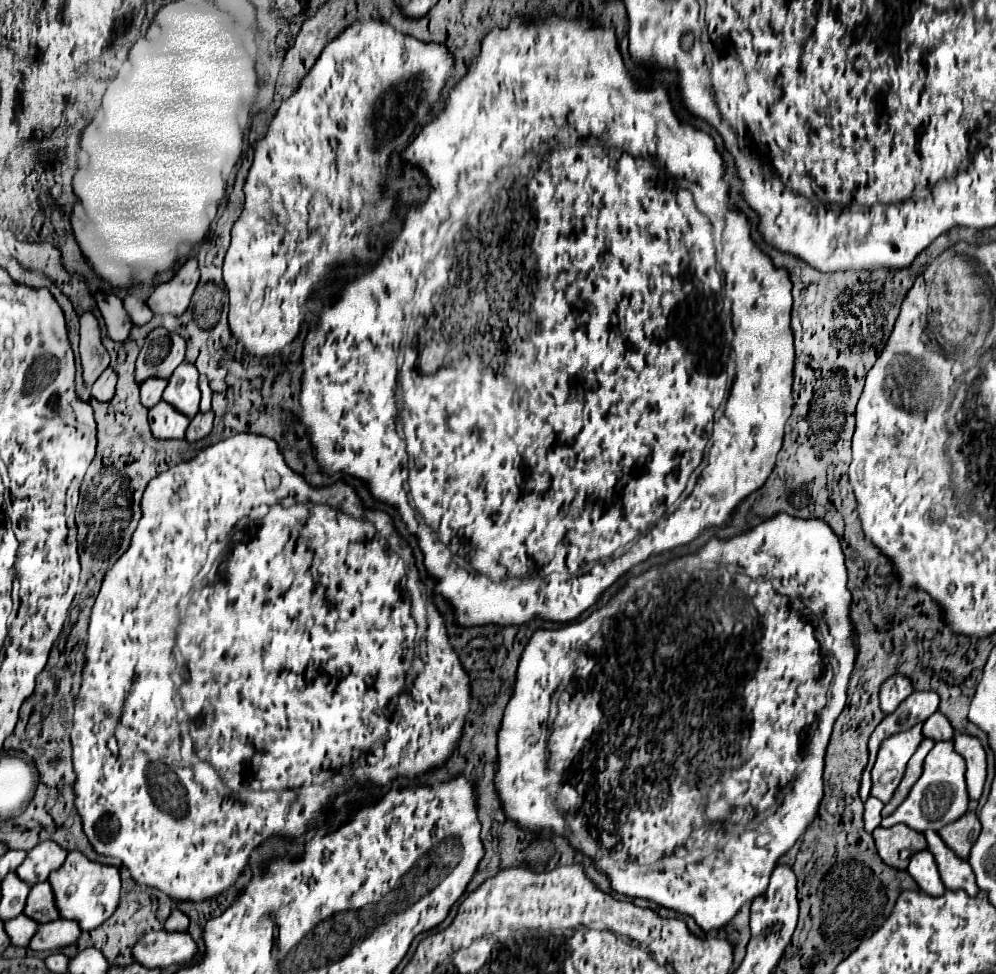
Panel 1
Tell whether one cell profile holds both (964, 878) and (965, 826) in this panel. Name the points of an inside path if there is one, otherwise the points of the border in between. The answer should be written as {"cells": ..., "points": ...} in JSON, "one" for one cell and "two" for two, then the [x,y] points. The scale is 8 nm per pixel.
{"cells":"two","points":[[938,832],[942,841],[948,847],[951,847],[952,851],[956,852],[956,855],[968,860]]}

